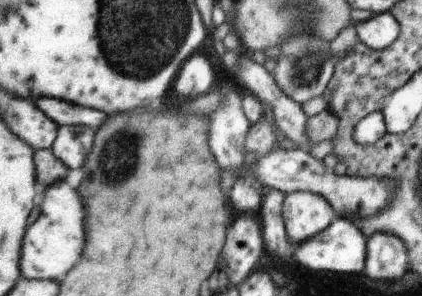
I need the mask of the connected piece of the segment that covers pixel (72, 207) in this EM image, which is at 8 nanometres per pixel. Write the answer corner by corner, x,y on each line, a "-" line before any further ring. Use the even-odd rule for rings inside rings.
66,179
47,188
45,200
41,204
41,214
33,224
33,228
29,228
29,240
25,242
25,264
23,264
25,278
59,280
81,258
81,250
85,244
83,204
77,190
73,190

